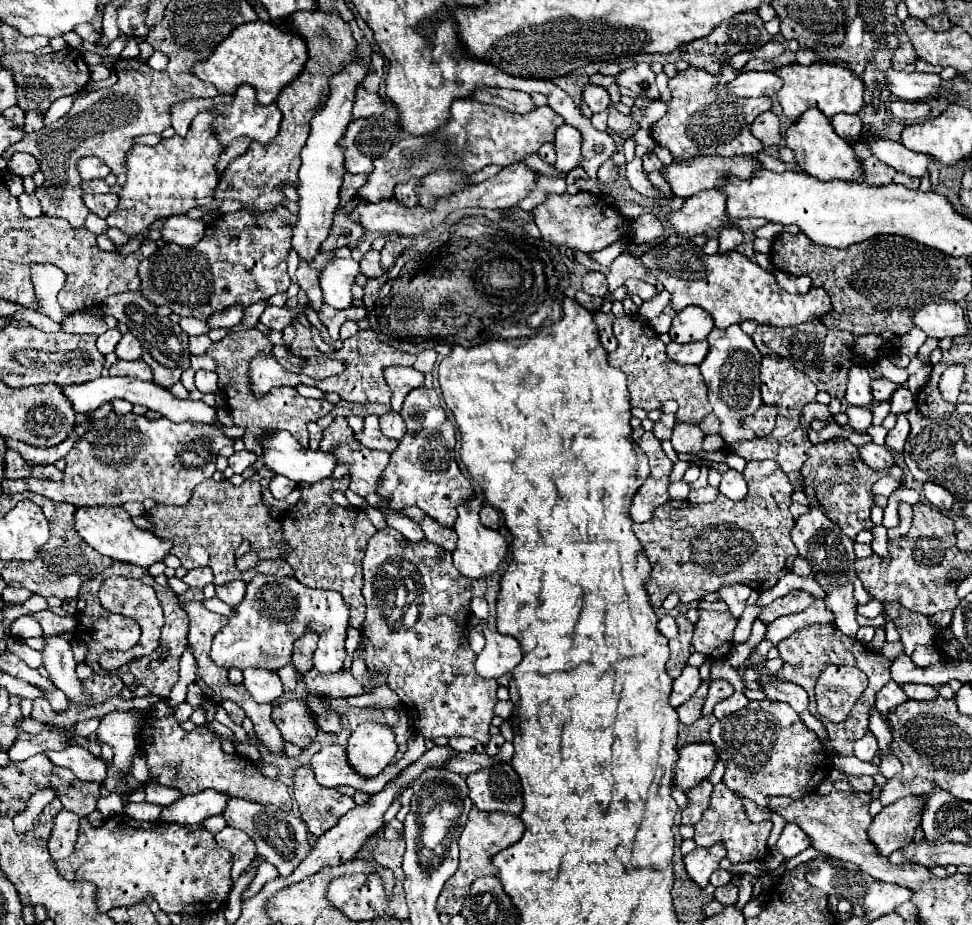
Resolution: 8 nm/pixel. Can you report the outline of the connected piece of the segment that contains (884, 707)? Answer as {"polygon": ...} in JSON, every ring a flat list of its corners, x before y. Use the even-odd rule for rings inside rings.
{"polygon":[[888,681,878,693,876,693,876,709,886,717,886,711,890,711,892,707,896,707,896,705,900,705,900,703,904,703,904,701,908,701,908,697,906,697,906,693,902,691,902,687,898,685,898,683,894,683,894,681]]}

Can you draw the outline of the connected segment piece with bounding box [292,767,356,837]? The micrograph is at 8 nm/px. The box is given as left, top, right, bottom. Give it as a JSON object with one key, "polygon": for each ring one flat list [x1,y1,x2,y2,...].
{"polygon":[[296,767,292,775,292,785,302,821,316,837,332,829,338,819,356,805,354,799,338,793,336,789,326,789,318,785,310,767]]}

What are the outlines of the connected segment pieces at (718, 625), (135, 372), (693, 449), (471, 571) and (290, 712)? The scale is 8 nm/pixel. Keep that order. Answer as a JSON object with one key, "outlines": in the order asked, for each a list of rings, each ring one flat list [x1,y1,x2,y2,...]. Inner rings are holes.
{"outlines":[[[698,611,698,623,694,629,692,645,698,653,710,659,724,659,732,647,732,635,736,629,736,619,726,611]],[[138,359,138,361,118,361,116,365,110,367,110,375,122,375,122,377,136,377,136,379,144,379,144,381,152,381,152,371,150,367]],[[678,423,674,425,674,433,672,433,672,447,678,453,702,453,702,439,704,433,700,431,698,425,690,425,690,423]],[[480,499,466,501,464,505,458,507,458,519,454,523,454,531,458,533,458,545,456,545,456,551,452,553,454,567,464,577,470,577,470,579,486,579,492,573,496,573,498,571,498,565,504,561,504,557,508,553,506,539,498,531,486,529,480,523,480,517,478,517,478,511,480,509,482,509,482,501]],[[288,701,282,703,280,707,272,709,272,721,280,729,282,737,298,747,308,747,318,733,318,727,314,723,312,713,308,711,306,703,298,701]]]}

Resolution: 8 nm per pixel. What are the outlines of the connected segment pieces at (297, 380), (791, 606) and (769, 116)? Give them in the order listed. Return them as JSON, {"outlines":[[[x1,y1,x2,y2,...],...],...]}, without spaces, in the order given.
{"outlines":[[[254,357,248,369,248,381,254,397,264,397,268,395,270,389,280,385,286,385,286,387,304,385,306,379,310,377,302,373,286,371,274,357]],[[790,591,788,595,776,599,768,607,764,607,762,613,758,615,758,619,768,625,768,623,772,623,774,619,778,619,782,615,790,615,790,613,804,611,812,601,814,601,814,595,810,595,806,591]],[[766,111,766,113,758,115,756,121,754,121,754,125,752,125,752,135,758,137,764,143,764,149,778,147,778,143,782,141,778,115,772,113,772,111]]]}

